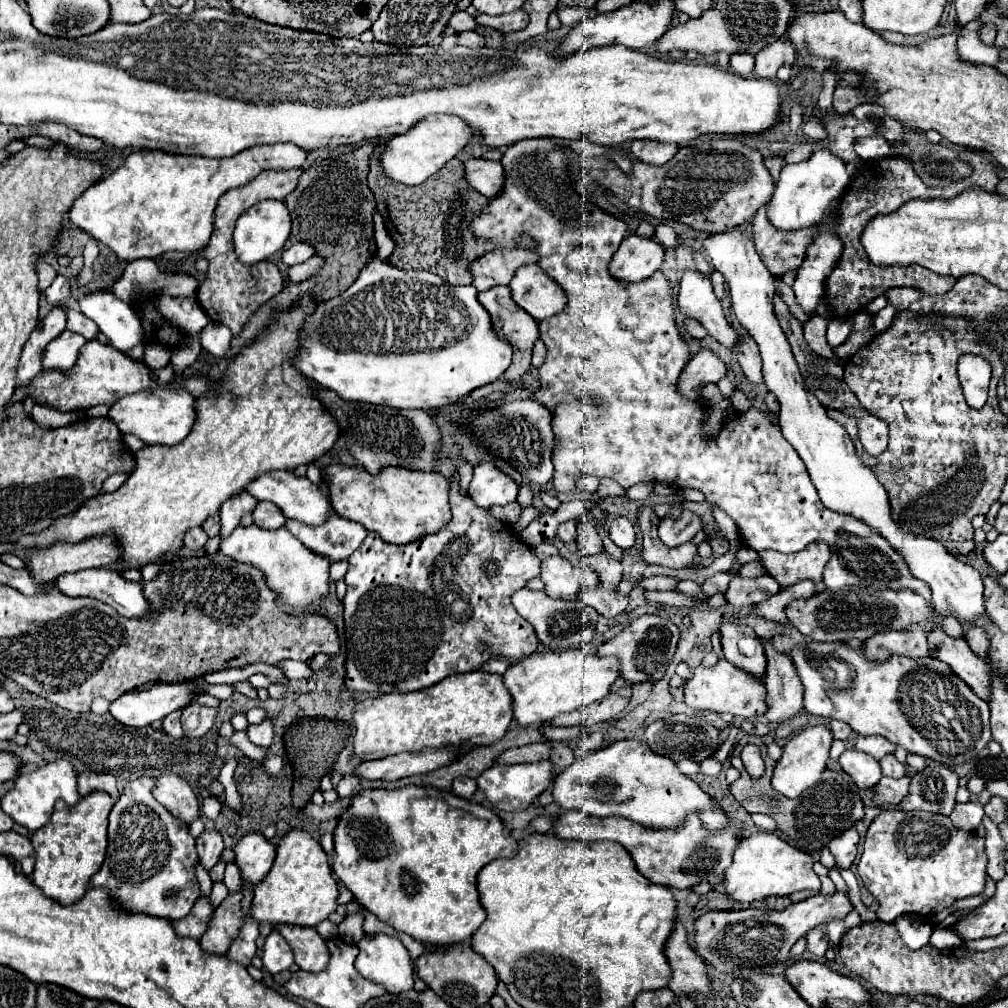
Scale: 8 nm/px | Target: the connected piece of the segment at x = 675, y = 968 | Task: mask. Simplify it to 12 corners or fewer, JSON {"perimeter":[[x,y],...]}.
{"perimeter":[[680,920],[666,940],[676,994],[710,994],[702,958]]}

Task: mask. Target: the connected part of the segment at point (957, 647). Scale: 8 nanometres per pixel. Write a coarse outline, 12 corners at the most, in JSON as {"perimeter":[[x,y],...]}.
{"perimeter":[[938,628],[928,634],[932,658],[988,702],[988,666],[964,640]]}

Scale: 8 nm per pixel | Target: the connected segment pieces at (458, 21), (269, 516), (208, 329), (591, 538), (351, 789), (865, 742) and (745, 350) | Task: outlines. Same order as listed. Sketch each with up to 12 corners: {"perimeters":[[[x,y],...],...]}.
{"perimeters":[[[454,12],[450,26],[458,32],[478,30],[478,24],[466,12]],[[258,502],[254,524],[282,528],[286,518],[276,504]],[[220,322],[200,332],[202,350],[216,358],[230,348],[232,332]],[[580,524],[578,548],[598,554],[604,548],[594,524]],[[344,774],[334,790],[340,798],[352,798],[358,782],[352,774]],[[858,736],[854,748],[876,760],[894,754],[882,736]],[[740,336],[736,356],[746,378],[762,384],[762,358],[752,336]]]}

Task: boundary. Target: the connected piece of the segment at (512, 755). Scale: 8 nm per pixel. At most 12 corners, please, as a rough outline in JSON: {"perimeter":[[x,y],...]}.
{"perimeter":[[548,744],[510,748],[496,764],[540,762],[550,758]]}

